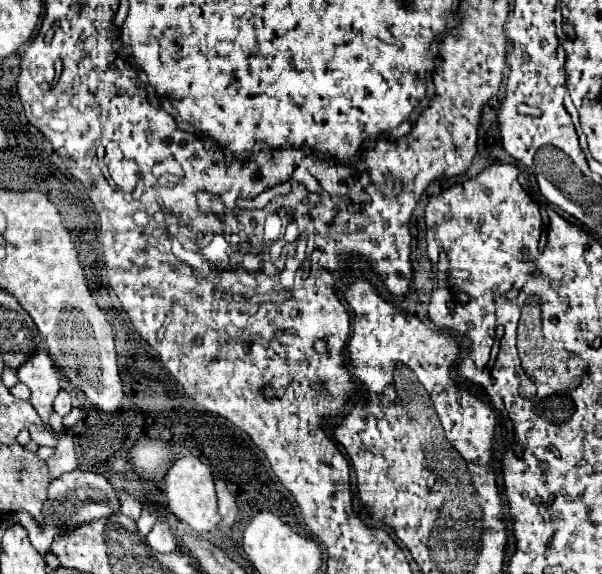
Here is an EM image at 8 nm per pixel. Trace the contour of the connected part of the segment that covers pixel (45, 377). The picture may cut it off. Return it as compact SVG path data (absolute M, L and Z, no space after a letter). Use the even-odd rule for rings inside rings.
M38 352L32 356L32 360L24 362L18 370L18 378L22 384L26 384L32 392L30 402L38 416L42 418L44 426L50 428L50 416L52 416L52 402L60 390L58 386L58 374L54 370L54 364L46 352Z

